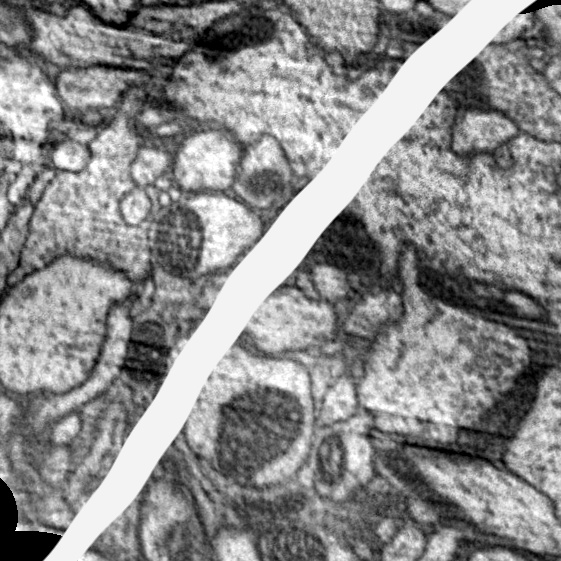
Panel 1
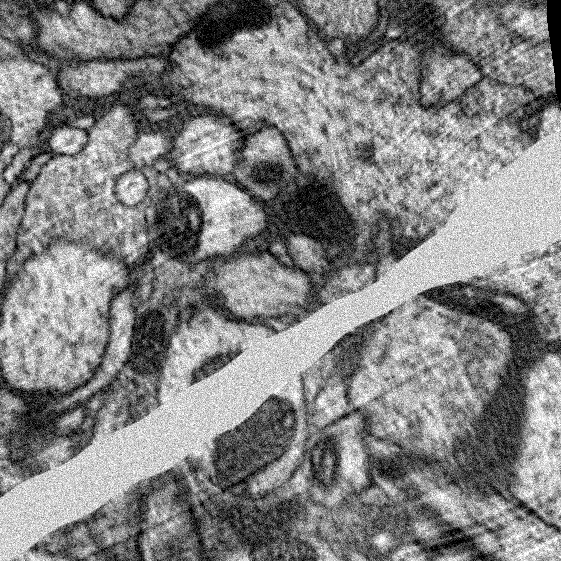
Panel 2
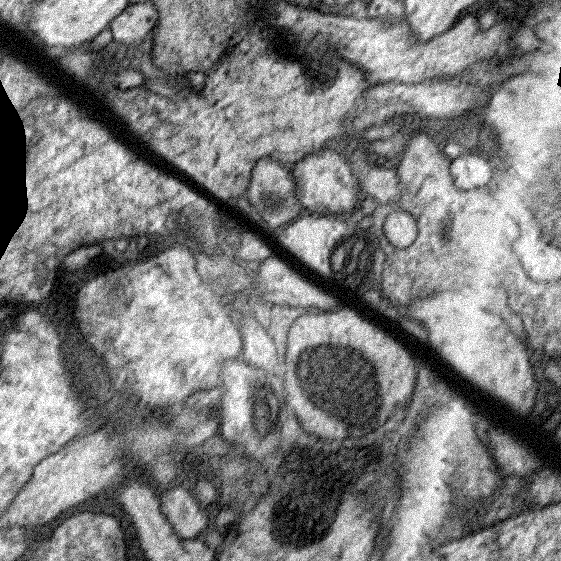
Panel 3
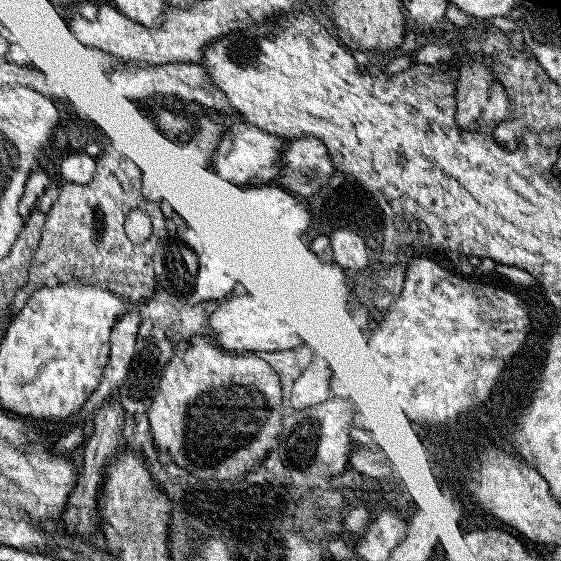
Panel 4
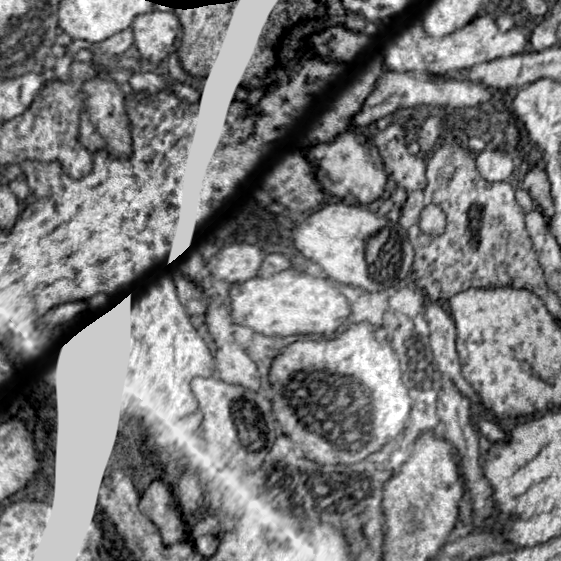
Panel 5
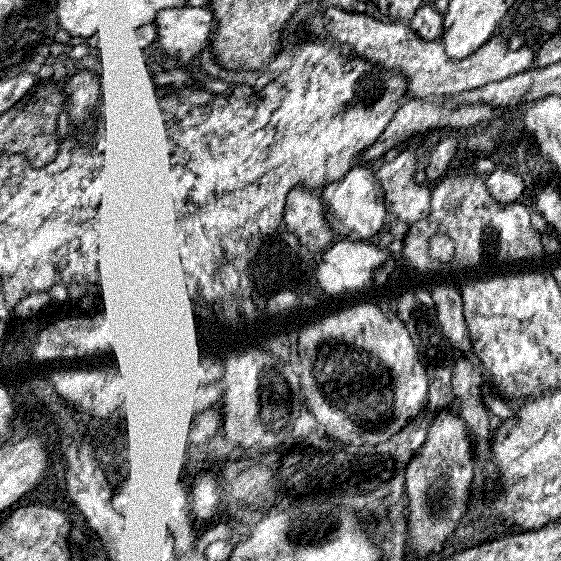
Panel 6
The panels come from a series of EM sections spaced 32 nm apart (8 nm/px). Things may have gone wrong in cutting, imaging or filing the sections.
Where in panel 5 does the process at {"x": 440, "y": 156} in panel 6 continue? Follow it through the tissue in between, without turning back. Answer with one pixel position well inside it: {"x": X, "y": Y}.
{"x": 427, "y": 137}

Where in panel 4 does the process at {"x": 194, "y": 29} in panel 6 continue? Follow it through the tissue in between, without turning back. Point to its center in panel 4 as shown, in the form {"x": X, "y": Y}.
{"x": 428, "y": 7}

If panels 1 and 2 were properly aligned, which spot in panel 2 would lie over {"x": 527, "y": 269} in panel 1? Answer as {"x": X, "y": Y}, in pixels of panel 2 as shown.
{"x": 523, "y": 278}

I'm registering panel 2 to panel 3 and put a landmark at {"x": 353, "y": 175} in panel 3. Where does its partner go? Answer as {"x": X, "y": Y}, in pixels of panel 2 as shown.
{"x": 180, "y": 138}

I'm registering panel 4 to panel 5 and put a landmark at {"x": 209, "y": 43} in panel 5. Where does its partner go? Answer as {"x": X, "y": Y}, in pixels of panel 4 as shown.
{"x": 373, "y": 16}

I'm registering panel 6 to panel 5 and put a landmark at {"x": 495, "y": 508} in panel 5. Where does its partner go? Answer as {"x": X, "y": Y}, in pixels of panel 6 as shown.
{"x": 504, "y": 490}

